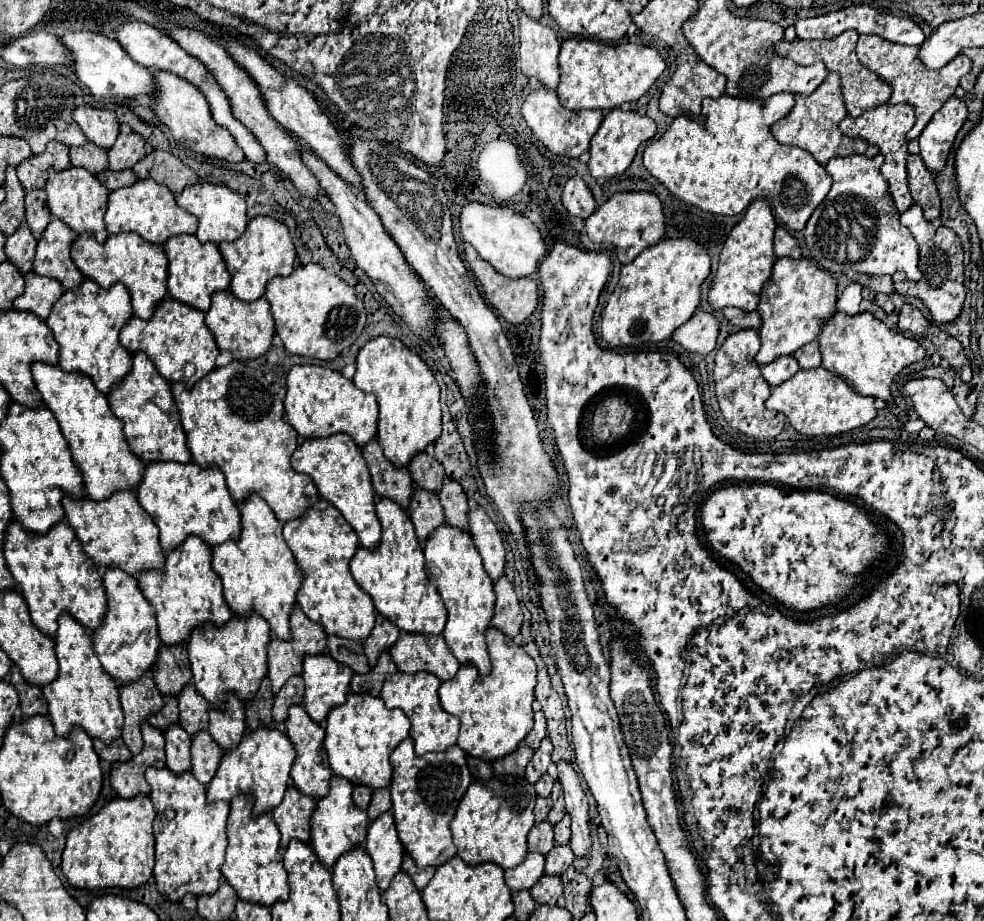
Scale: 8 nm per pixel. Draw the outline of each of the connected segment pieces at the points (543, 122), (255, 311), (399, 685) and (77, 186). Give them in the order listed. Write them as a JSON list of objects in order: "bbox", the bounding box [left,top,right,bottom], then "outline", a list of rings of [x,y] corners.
[{"bbox":[522,87,604,157],"outline":[[[540,87],[534,89],[522,105],[522,115],[528,123],[528,127],[532,129],[532,133],[552,151],[558,155],[566,155],[566,157],[580,157],[584,151],[588,151],[590,147],[590,139],[594,137],[594,133],[598,131],[604,113],[600,109],[586,109],[586,111],[568,111],[558,103],[556,91]]]},{"bbox":[206,291,274,361],"outline":[[[216,291],[212,295],[212,307],[206,313],[206,325],[214,331],[220,351],[230,351],[238,361],[252,361],[268,353],[274,337],[274,319],[270,313],[270,303],[260,297],[258,301],[246,303],[236,299],[230,291]]]},{"bbox":[382,673,460,755],"outline":[[[394,673],[392,677],[388,677],[388,681],[384,681],[382,687],[382,701],[388,709],[402,709],[406,713],[406,717],[410,719],[412,727],[410,727],[410,737],[414,741],[414,751],[416,755],[424,755],[424,753],[440,753],[446,747],[454,745],[458,739],[458,727],[460,721],[448,713],[444,713],[444,709],[438,703],[438,687],[440,681],[436,681],[436,677],[432,677],[430,673],[418,673],[418,675],[408,675],[408,673]]]},{"bbox":[44,167,110,243],"outline":[[[70,167],[62,173],[48,173],[48,183],[44,189],[48,193],[48,207],[56,219],[64,221],[78,235],[88,233],[88,235],[96,237],[98,243],[104,243],[108,239],[108,233],[104,227],[104,213],[108,207],[110,191],[104,189],[104,185],[100,185],[96,175],[92,175],[80,167]]]}]

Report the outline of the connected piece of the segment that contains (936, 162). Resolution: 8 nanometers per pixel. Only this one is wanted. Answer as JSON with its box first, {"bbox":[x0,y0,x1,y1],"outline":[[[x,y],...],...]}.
{"bbox":[920,97,968,173],"outline":[[[950,97],[944,107],[932,117],[920,135],[920,157],[924,159],[928,171],[940,173],[946,165],[952,143],[968,117],[968,107],[964,99]]]}

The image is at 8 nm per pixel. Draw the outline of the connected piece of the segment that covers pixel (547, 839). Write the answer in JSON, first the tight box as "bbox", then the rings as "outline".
{"bbox":[528,821,554,855],"outline":[[[548,821],[536,823],[534,829],[528,833],[528,849],[540,855],[546,855],[554,847],[554,831]]]}

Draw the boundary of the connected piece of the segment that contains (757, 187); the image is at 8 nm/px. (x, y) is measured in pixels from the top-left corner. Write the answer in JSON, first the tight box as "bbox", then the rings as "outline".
{"bbox":[644,93,832,231],"outline":[[[778,93],[778,95],[772,95],[772,97],[768,97],[768,99],[736,99],[736,97],[730,97],[730,95],[722,95],[722,97],[718,97],[718,99],[704,99],[704,101],[702,101],[702,117],[700,117],[700,121],[692,121],[692,119],[688,119],[688,117],[680,117],[680,119],[676,117],[676,119],[672,121],[672,125],[666,129],[666,133],[664,133],[658,141],[652,141],[652,143],[646,147],[646,151],[644,151],[644,167],[646,167],[672,195],[676,195],[676,197],[678,197],[680,201],[684,201],[684,203],[690,203],[690,205],[694,205],[694,207],[700,207],[702,211],[716,213],[716,215],[738,215],[738,213],[742,213],[754,199],[762,197],[762,199],[768,199],[768,201],[772,203],[772,207],[778,209],[778,219],[780,219],[790,231],[802,231],[804,225],[808,223],[810,215],[814,213],[814,209],[816,209],[816,207],[824,201],[824,197],[828,195],[828,191],[830,191],[830,187],[832,187],[832,177],[828,177],[826,169],[824,169],[822,165],[818,165],[818,161],[816,161],[808,151],[804,151],[804,149],[800,149],[800,147],[782,145],[782,143],[778,143],[778,141],[772,137],[770,127],[772,127],[776,121],[784,119],[784,117],[788,115],[788,111],[792,111],[794,101],[796,101],[796,99],[794,99],[794,93]]]}

